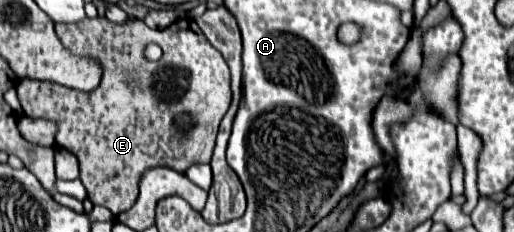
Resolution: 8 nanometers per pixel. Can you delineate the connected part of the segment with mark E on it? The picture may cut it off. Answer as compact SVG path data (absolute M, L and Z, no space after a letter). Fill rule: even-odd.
M98 16L98 18L84 18L82 22L74 22L74 24L60 24L60 22L58 22L58 24L56 24L56 34L58 34L58 38L62 40L62 44L64 44L68 50L88 50L88 58L94 58L94 60L98 60L98 62L102 64L104 76L102 76L100 86L98 86L96 90L92 90L92 92L78 92L78 90L72 90L72 88L66 88L66 86L60 86L60 84L54 84L54 82L42 82L42 80L20 80L18 86L16 86L16 90L18 90L18 100L20 100L22 110L24 110L26 116L32 116L32 118L50 118L50 120L54 120L54 122L58 124L56 146L66 148L68 152L72 152L72 154L78 158L80 168L82 168L82 184L86 186L86 192L88 192L90 202L92 202L92 204L106 206L114 216L118 216L120 212L130 210L132 204L136 202L136 198L138 198L138 180L140 180L140 176L142 176L144 170L156 168L156 166L170 166L170 168L174 168L176 172L186 172L192 164L210 162L210 158L212 158L212 150L214 150L218 126L220 126L220 120L224 118L224 114L226 114L226 110L228 110L228 106L230 106L230 98L232 98L232 92L230 92L230 70L228 70L228 64L224 62L222 54L206 40L206 36L204 36L202 32L196 32L196 30L200 30L200 28L198 28L198 24L196 24L192 18L178 20L178 22L174 22L172 26L164 28L164 30L152 30L152 28L148 28L148 26L146 26L142 20L138 20L138 18L134 18L134 20L130 20L130 22L122 24L122 26L114 26L112 22L106 22L106 18L100 18L100 16ZM150 42L162 46L162 52L164 52L164 54L162 54L162 58L160 58L158 62L148 62L148 60L144 58L144 54L142 54L144 48L146 48L146 44L150 44ZM128 68L134 70L134 74L138 74L138 86L134 86L134 88L130 88L130 84L126 82L126 70L128 70ZM178 114L190 114L190 118L192 118L192 122L194 122L194 128L190 130L188 136L180 136L178 128L174 126L174 118L176 118Z

